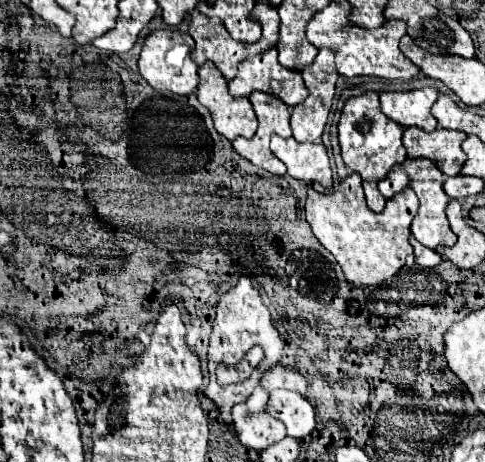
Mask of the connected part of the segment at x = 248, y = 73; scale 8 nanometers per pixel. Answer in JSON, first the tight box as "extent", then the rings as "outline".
{"extent":[228,51,306,107],"outline":[[[278,51],[248,57],[238,65],[238,75],[228,81],[234,97],[248,97],[252,91],[262,91],[278,97],[290,107],[296,107],[306,97],[306,85],[300,71],[286,69],[278,63]]]}

